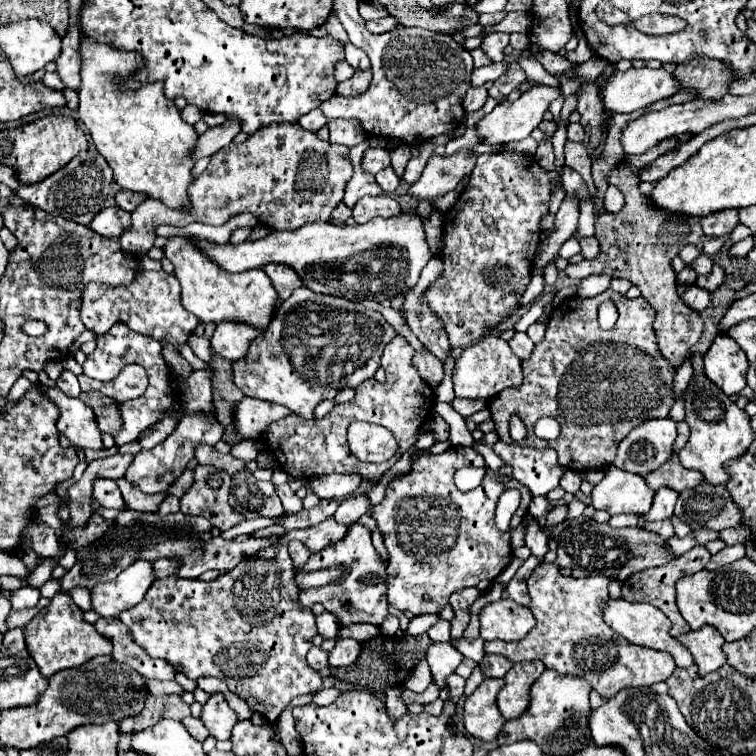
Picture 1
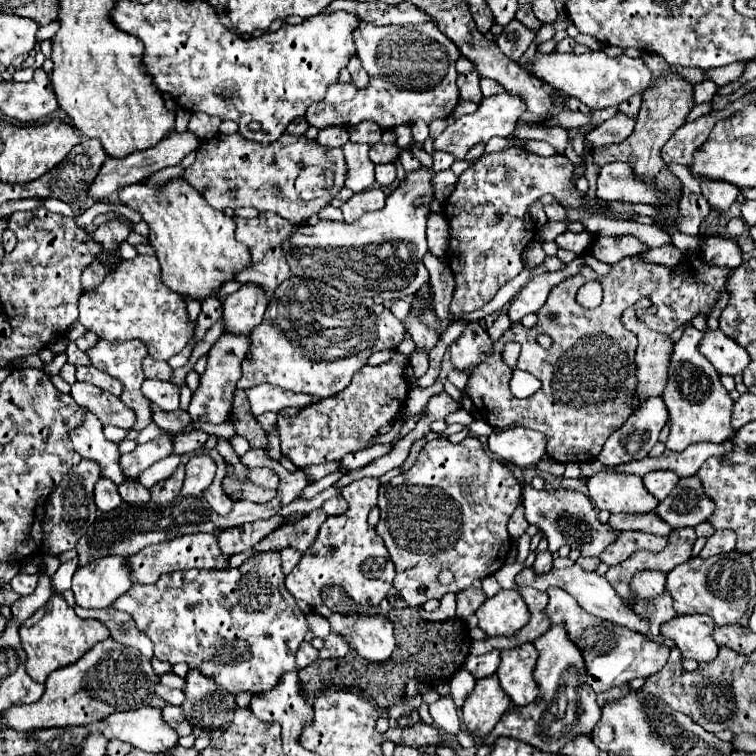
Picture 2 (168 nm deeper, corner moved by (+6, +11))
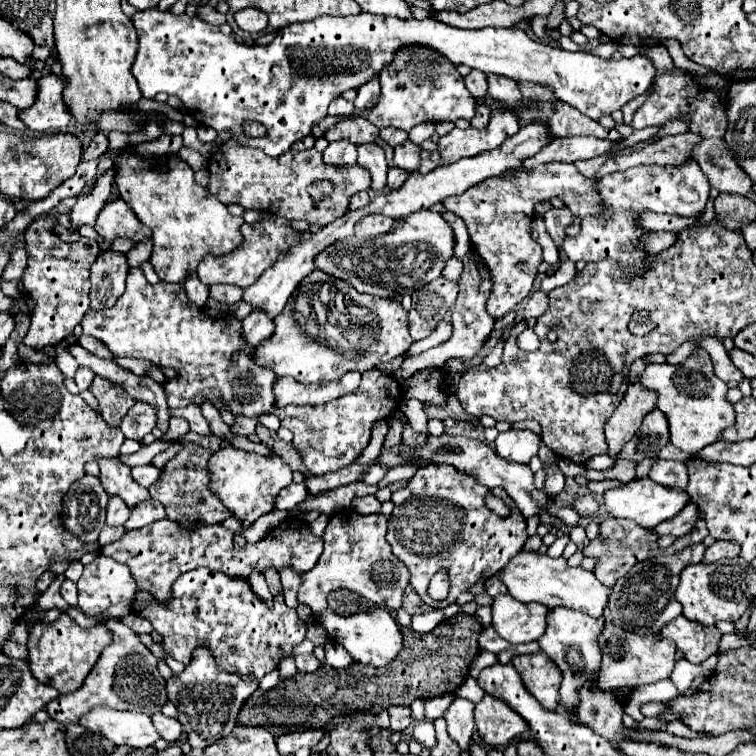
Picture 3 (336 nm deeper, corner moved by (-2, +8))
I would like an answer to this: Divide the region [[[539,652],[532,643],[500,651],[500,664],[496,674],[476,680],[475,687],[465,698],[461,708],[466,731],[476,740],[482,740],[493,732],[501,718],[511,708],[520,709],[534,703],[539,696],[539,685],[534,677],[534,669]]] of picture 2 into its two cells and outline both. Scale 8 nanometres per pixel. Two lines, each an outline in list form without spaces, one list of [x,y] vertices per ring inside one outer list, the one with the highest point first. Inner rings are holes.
[[[533,642],[500,651],[500,664],[496,675],[503,691],[517,709],[538,699],[539,685],[534,677],[538,657],[539,652]]]
[[[496,674],[478,679],[461,708],[465,730],[474,739],[482,740],[493,732],[511,708],[514,705],[503,691]]]

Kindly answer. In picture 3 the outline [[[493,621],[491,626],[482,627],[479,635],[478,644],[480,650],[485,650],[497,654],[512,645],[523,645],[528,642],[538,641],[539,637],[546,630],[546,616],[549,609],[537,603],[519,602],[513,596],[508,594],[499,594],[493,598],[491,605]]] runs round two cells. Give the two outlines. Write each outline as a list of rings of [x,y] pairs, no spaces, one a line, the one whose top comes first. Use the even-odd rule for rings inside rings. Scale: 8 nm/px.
[[[499,594],[491,605],[491,627],[511,645],[538,641],[546,630],[549,609],[537,603],[519,602],[508,594]]]
[[[491,626],[482,627],[482,631],[479,635],[478,644],[480,646],[480,650],[485,650],[489,652],[493,652],[493,654],[497,654],[506,648],[510,648],[512,646],[507,642],[507,640],[503,640],[500,638],[497,631],[494,630]]]

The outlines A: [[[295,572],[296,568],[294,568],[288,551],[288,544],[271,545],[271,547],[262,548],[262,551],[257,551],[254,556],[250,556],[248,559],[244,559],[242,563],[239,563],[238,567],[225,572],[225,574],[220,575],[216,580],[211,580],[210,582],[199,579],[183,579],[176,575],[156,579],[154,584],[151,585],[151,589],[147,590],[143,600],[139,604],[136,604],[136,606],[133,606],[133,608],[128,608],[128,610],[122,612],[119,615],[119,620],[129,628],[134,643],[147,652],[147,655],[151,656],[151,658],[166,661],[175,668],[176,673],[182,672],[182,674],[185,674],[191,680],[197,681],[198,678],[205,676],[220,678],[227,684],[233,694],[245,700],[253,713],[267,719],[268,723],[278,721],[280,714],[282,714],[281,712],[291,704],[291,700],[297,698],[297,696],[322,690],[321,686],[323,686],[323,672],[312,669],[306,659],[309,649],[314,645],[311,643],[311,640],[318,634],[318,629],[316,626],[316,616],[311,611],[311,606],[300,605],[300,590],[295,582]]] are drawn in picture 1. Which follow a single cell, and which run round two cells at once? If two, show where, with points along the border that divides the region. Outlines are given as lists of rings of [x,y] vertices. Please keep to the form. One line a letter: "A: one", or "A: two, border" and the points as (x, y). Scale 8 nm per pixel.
A: one

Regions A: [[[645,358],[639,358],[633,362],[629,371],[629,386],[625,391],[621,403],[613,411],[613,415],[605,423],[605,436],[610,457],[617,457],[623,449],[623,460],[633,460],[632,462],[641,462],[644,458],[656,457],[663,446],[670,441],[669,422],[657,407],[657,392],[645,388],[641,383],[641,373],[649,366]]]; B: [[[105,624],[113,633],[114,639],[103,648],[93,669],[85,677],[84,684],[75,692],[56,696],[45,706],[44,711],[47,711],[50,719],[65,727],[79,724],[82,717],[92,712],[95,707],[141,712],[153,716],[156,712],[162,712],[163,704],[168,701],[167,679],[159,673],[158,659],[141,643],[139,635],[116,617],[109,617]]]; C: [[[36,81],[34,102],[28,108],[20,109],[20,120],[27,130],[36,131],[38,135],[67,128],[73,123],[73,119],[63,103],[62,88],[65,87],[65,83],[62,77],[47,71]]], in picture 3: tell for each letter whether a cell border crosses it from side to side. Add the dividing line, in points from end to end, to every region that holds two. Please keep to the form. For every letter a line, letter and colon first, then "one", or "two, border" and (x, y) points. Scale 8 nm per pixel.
A: two, border (655, 408), (642, 420), (637, 432), (623, 448)
B: one
C: one

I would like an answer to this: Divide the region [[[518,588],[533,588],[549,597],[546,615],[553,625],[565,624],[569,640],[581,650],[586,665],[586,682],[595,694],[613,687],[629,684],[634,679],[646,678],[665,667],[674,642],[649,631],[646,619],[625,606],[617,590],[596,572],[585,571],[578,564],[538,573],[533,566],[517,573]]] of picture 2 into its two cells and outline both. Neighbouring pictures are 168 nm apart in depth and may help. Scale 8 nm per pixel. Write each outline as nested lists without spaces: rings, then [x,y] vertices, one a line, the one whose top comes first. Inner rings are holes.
[[[578,564],[571,565],[571,567],[565,567],[565,569],[555,569],[555,567],[552,567],[551,570],[546,573],[538,573],[533,566],[528,566],[521,569],[516,576],[515,583],[518,588],[527,587],[542,592],[547,592],[550,588],[555,587],[564,589],[566,593],[569,593],[569,595],[577,601],[581,609],[598,617],[598,619],[604,619],[610,623],[628,627],[628,629],[639,633],[644,633],[644,635],[648,635],[655,643],[661,643],[669,648],[674,646],[673,641],[665,639],[662,635],[653,635],[649,631],[649,623],[647,620],[637,616],[633,610],[625,606],[624,600],[618,596],[617,590],[613,589],[613,586],[605,580],[605,577],[600,577],[596,572],[585,571],[585,569],[581,569]]]
[[[550,588],[546,593],[549,597],[546,615],[553,625],[565,624],[569,640],[573,640],[581,650],[586,665],[586,682],[595,694],[629,684],[638,677],[649,677],[665,667],[670,656],[670,648],[666,645],[655,643],[644,633],[587,613],[564,589]]]

